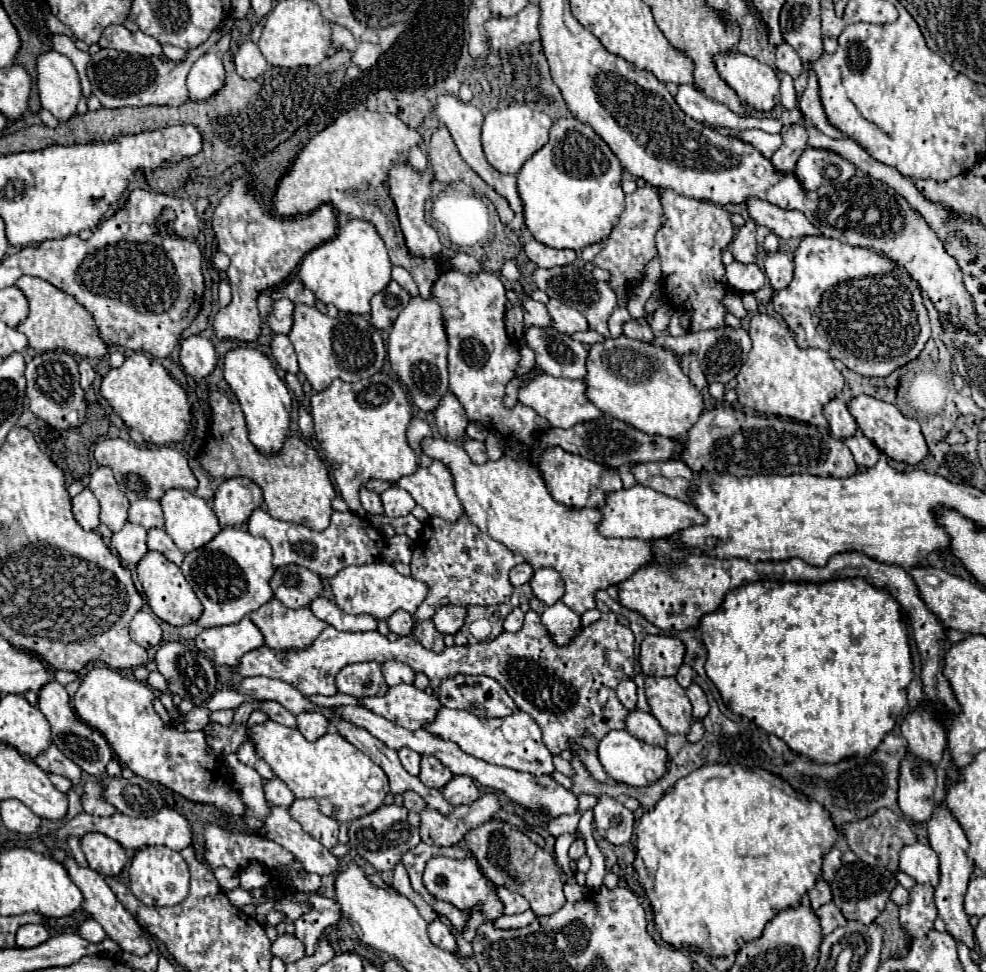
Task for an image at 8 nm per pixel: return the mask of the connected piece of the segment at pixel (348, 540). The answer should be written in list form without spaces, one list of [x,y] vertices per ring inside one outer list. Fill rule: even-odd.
[[[257,508],[247,524],[249,524],[249,534],[263,536],[271,544],[275,568],[287,564],[299,564],[319,574],[321,578],[333,578],[339,570],[347,566],[377,562],[381,560],[381,550],[385,546],[385,538],[365,518],[361,518],[355,512],[333,512],[331,524],[323,532],[309,530],[301,524],[275,520],[263,508]]]

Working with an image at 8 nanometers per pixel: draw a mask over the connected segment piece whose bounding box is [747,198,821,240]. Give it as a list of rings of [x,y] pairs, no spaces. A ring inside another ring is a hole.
[[[759,198],[747,200],[747,210],[757,224],[767,226],[779,238],[787,240],[787,238],[803,238],[803,236],[821,236],[821,232],[805,218],[803,212],[783,210]]]

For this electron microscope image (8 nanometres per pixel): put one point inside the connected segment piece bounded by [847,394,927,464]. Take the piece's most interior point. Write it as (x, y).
(899, 438)

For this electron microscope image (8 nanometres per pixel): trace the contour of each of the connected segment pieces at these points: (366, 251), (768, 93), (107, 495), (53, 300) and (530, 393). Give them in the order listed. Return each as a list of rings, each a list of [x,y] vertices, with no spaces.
[[[349,220],[345,226],[341,226],[337,230],[337,236],[317,248],[313,248],[303,262],[299,264],[299,278],[301,282],[323,302],[323,304],[333,304],[337,310],[341,312],[351,312],[351,314],[367,314],[369,302],[377,292],[383,292],[383,288],[387,288],[387,284],[391,282],[391,260],[385,248],[383,238],[379,236],[377,228],[371,222],[365,220]]]
[[[731,52],[727,56],[715,56],[715,66],[717,66],[717,72],[719,76],[755,110],[759,112],[771,112],[779,100],[781,100],[781,92],[779,92],[779,86],[781,86],[781,80],[779,80],[779,74],[777,70],[773,70],[771,66],[767,64],[761,64],[757,58],[751,58],[751,56],[745,56],[745,54],[739,54],[739,52]]]
[[[99,466],[91,474],[89,488],[97,496],[97,500],[101,502],[101,522],[107,524],[113,532],[119,532],[119,528],[123,528],[123,524],[127,522],[129,500],[119,490],[111,468]]]
[[[33,276],[19,278],[17,286],[29,300],[29,316],[17,326],[17,330],[29,338],[29,346],[35,352],[41,354],[47,350],[65,350],[83,358],[103,358],[109,352],[109,344],[99,336],[95,318],[73,296],[67,296],[67,292],[55,288],[47,280]]]
[[[541,374],[529,384],[519,388],[519,402],[533,408],[537,414],[545,416],[551,426],[555,428],[571,428],[579,422],[587,420],[601,420],[603,412],[585,396],[585,382],[583,380],[567,380],[567,378],[555,378],[549,374]]]

